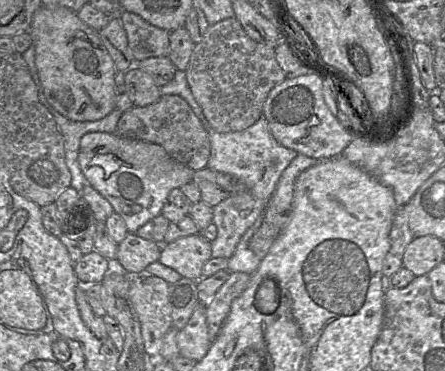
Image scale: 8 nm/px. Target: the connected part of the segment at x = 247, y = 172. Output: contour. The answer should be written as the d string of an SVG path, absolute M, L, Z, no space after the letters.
M176 69L173 79L168 84L160 87L160 94L161 96L179 95L188 103L202 123L210 141L210 156L207 167L234 175L245 184L244 192L231 196L212 207L212 222L217 227L217 237L211 242L212 257L229 259L244 233L257 219L262 218L283 171L297 156L298 152L280 145L274 139L264 116L260 116L253 125L242 131L219 133L213 130L191 92L185 70Z

